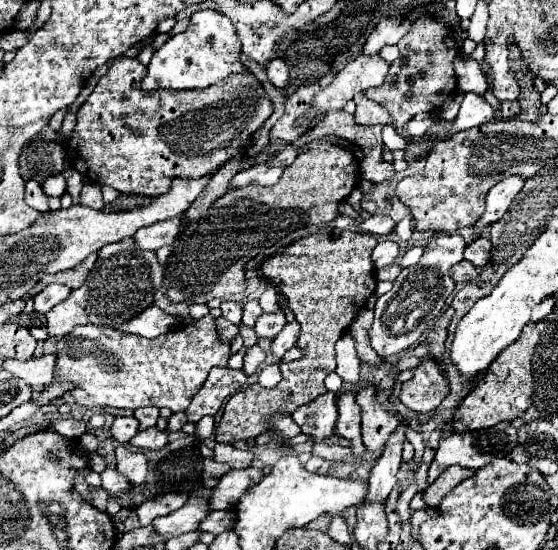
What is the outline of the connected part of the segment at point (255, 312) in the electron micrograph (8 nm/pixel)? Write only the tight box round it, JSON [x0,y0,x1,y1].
[241,299,263,327]

